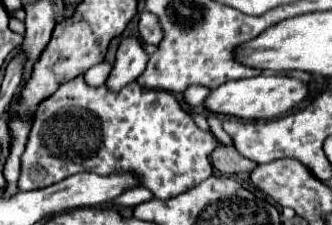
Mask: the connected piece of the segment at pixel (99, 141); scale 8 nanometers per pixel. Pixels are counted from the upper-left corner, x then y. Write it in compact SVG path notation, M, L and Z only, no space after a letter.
M77 76L75 80L61 84L53 96L39 104L25 152L21 156L21 176L17 188L19 192L45 188L77 172L95 174L131 172L141 178L141 186L151 190L155 198L167 200L189 188L195 188L197 184L211 176L213 168L209 162L209 154L215 148L219 148L217 138L211 132L199 130L193 118L183 108L183 104L173 94L145 90L137 82L131 82L119 94L113 94L105 86L91 88L83 82L83 76Z

